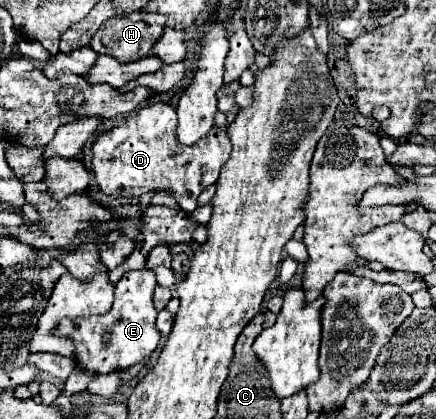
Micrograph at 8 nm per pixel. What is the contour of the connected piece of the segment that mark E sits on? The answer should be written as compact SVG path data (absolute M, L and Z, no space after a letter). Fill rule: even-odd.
M148 268L142 270L130 270L126 272L120 282L116 284L114 292L114 304L112 310L104 316L94 318L76 318L76 320L62 320L56 328L56 334L70 336L76 344L76 364L82 368L88 368L96 374L106 374L112 370L126 370L132 368L156 350L160 342L160 332L156 330L156 308L152 304L152 296L156 290L156 274ZM104 332L110 332L110 344L104 348L100 336Z

